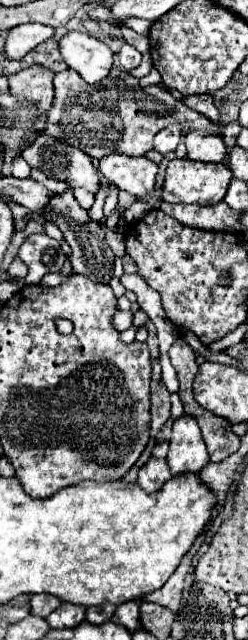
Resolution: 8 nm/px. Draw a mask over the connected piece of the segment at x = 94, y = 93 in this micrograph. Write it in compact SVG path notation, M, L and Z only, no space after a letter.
M113 68L103 82L93 86L85 84L75 70L65 70L55 74L53 84L55 98L51 110L47 112L45 134L65 140L95 160L107 156L109 150L125 152L129 156L145 154L153 150L153 136L169 124L181 124L183 128L209 128L209 132L219 132L217 124L185 108L185 104L175 100L167 90L157 86L141 86L139 80L125 70Z

